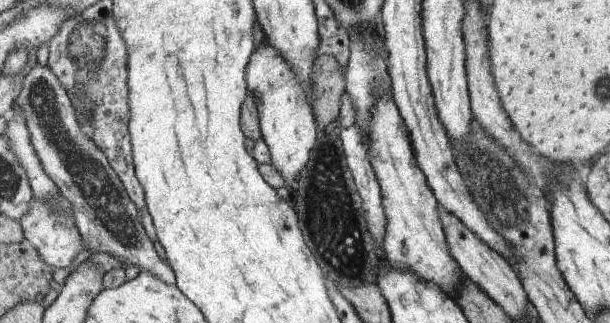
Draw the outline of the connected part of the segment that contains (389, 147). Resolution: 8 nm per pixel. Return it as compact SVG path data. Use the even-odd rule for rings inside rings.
M383 95L381 101L377 103L368 133L371 164L381 185L388 220L388 231L383 247L387 259L395 267L411 269L421 276L421 279L437 283L452 295L453 290L461 283L464 272L451 256L448 235L441 222L440 204L417 162L410 132L392 95L389 95L389 99Z

